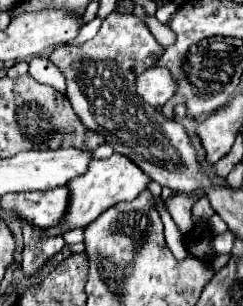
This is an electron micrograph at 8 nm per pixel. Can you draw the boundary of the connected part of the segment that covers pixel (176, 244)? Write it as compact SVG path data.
M158 199L158 211L160 211L160 217L162 217L162 223L164 223L164 235L166 235L166 243L168 243L168 249L174 253L176 261L184 261L188 257L188 251L184 247L184 233L176 227L176 223L172 221L172 217L168 215L168 211L164 209L164 201Z

